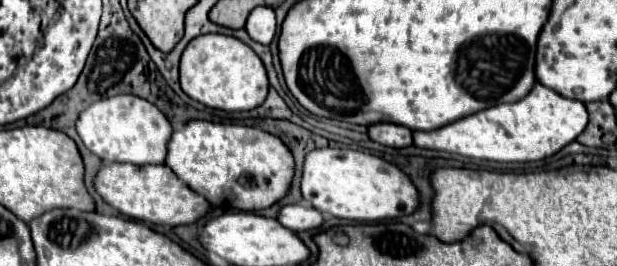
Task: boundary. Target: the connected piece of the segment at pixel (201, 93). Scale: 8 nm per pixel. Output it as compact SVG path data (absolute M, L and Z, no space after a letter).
M204 34L186 46L180 62L180 86L192 100L226 112L258 108L266 100L270 88L258 54L242 40L224 34Z

